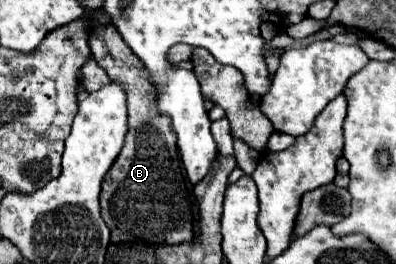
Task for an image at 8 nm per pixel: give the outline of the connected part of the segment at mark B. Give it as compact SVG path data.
M99 25L93 29L89 37L89 45L93 51L95 61L105 73L117 81L125 95L127 95L127 117L129 117L129 131L125 135L125 145L107 171L101 189L101 217L111 229L111 243L125 243L125 241L147 241L147 243L189 243L193 239L193 209L191 209L191 195L187 187L187 177L183 171L183 163L177 151L177 135L171 129L171 119L157 109L157 87L149 79L147 69L143 63L133 57L131 49L125 45L121 35L113 25Z

